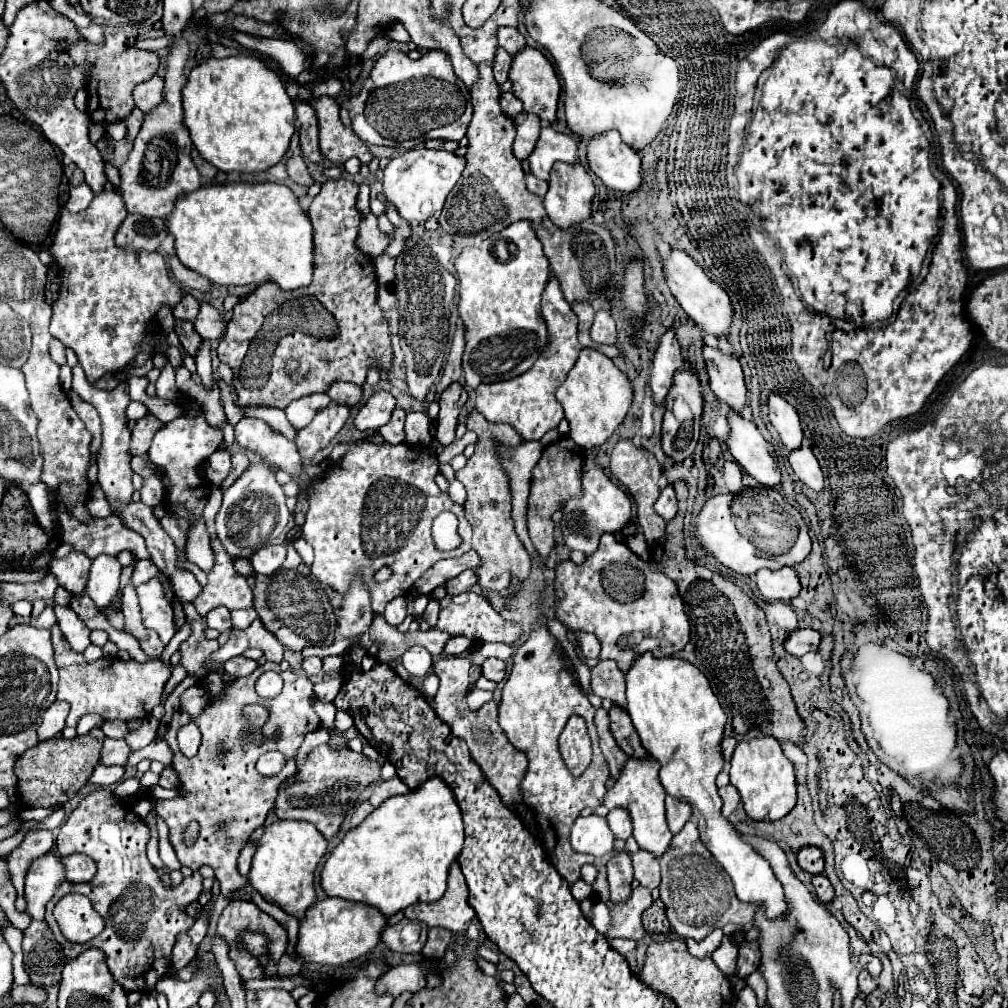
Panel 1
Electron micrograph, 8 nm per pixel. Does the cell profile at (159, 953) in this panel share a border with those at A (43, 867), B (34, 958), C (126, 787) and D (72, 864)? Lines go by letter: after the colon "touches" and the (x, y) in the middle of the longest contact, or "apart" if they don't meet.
A: touches (51, 898)
B: touches (56, 940)
C: touches (116, 795)
D: touches (87, 856)

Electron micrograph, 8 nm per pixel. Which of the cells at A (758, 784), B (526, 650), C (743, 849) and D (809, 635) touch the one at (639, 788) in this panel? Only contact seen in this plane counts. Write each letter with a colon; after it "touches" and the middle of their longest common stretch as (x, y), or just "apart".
A: apart
B: touches (603, 797)
C: touches (658, 773)
D: apart

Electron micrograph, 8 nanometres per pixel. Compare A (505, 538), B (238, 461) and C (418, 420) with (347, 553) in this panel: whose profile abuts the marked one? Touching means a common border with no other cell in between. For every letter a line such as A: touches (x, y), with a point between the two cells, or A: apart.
A: touches (470, 526)
B: apart
C: touches (416, 446)

